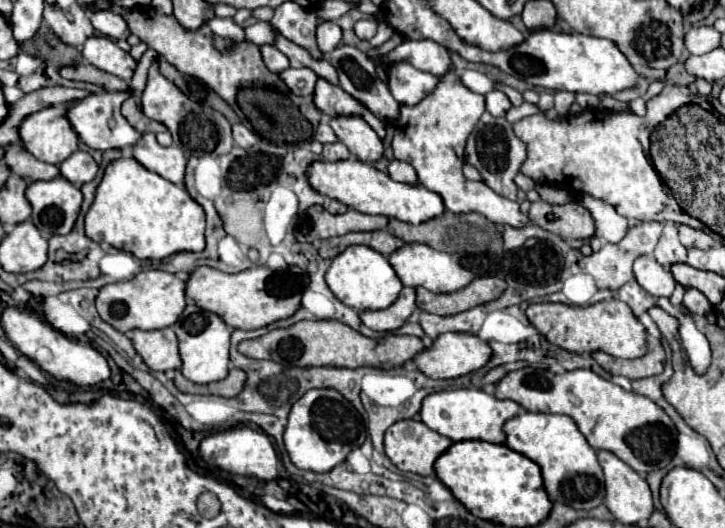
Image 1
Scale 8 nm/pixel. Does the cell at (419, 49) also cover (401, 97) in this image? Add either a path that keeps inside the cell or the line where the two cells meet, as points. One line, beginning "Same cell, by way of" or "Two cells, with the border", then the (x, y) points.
Two cells, with the border (388, 63), (392, 63), (392, 61), (407, 61), (419, 70), (424, 70), (440, 77)

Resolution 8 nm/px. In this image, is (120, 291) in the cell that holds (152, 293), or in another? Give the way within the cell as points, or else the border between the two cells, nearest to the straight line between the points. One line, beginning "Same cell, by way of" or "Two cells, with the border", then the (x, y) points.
Same cell, by way of (135, 295)

